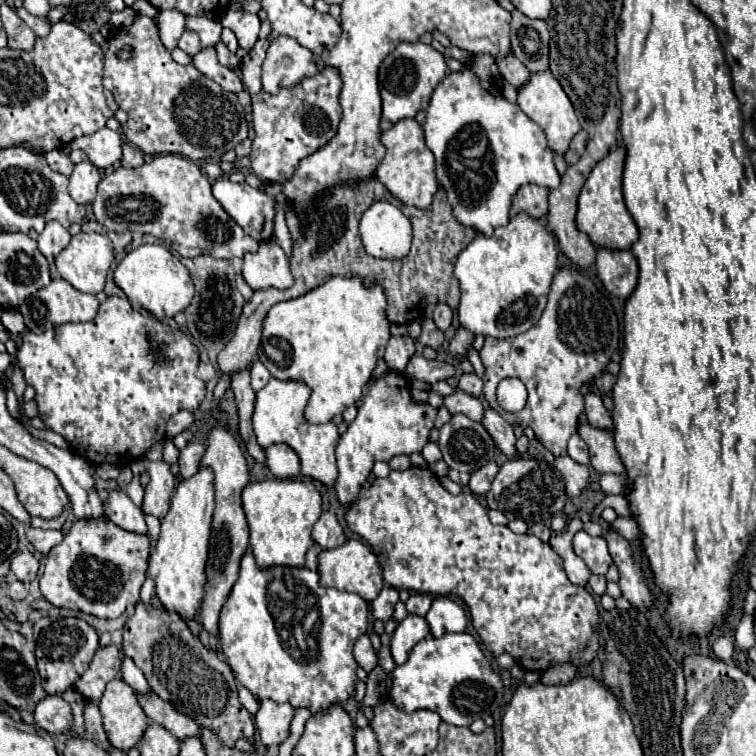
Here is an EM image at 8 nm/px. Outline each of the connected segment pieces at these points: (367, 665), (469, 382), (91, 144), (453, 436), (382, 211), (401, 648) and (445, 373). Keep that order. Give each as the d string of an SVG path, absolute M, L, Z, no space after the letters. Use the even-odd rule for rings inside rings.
M368 634L360 636L360 640L356 642L356 646L354 646L354 658L356 658L358 666L366 670L366 674L370 674L376 668L378 660L376 660L376 652L374 652L374 648L370 644Z
M474 372L462 374L460 382L458 382L458 388L478 398L478 396L482 396L482 378L478 378Z
M102 128L100 132L94 132L90 136L76 138L72 142L72 148L80 148L88 154L88 160L104 170L114 166L122 158L122 136L120 132L114 132L110 128Z
M454 414L452 420L440 428L438 446L442 450L444 462L450 468L460 470L460 472L470 472L470 474L480 470L484 464L488 464L496 452L496 444L492 440L492 436L486 432L486 428L480 422L474 422L464 414Z
M378 202L362 216L362 242L376 258L404 258L412 244L410 220L392 204ZM396 242L396 252L394 252ZM402 250L402 254L398 252Z
M408 614L394 632L394 646L392 646L392 658L396 664L404 664L410 658L412 648L424 640L430 634L430 626L422 616Z
M414 354L408 360L408 366L404 370L404 376L410 380L420 380L426 384L434 384L438 380L446 380L454 374L454 368L440 360L426 360L424 356Z

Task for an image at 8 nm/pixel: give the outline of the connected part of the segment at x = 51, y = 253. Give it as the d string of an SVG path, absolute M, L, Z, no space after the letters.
M56 220L48 222L38 236L38 248L46 258L56 258L70 242L70 232Z

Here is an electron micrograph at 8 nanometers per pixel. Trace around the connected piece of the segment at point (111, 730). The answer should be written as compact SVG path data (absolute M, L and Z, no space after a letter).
M114 678L106 686L106 692L98 706L104 718L108 742L122 752L134 748L144 734L144 728L148 726L144 710L140 708L140 704L136 704L134 690L120 678Z

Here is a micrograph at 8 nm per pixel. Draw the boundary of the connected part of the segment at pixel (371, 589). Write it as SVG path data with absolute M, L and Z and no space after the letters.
M346 540L342 546L338 546L334 550L324 550L318 556L318 562L320 562L318 572L322 576L320 584L324 584L324 586L332 586L342 592L354 592L354 594L362 596L366 602L374 600L380 594L380 590L384 588L380 560L372 552L372 548L362 540Z

